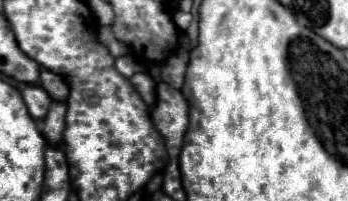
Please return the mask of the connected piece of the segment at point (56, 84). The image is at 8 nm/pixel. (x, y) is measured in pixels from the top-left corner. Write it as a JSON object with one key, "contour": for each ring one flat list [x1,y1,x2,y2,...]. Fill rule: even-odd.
{"contour":[[42,70,40,72,40,86,48,92,48,96,52,96,52,100,66,100,68,98,68,84,64,82,62,76]]}

